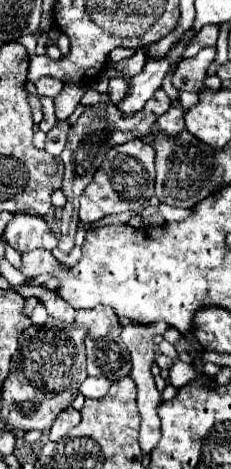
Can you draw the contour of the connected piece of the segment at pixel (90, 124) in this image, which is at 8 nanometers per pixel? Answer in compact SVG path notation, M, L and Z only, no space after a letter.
M161 89L157 91L149 103L143 107L143 111L139 111L139 115L131 115L131 117L121 117L119 109L113 105L113 103L99 103L95 105L101 109L101 113L83 113L77 123L71 127L69 135L67 135L67 143L65 143L65 149L61 153L61 161L65 165L65 177L63 177L63 195L67 197L67 203L63 207L63 217L61 217L61 233L59 233L59 249L63 253L71 253L71 249L75 247L75 233L77 233L77 223L79 223L79 217L77 217L77 211L79 211L79 195L83 193L83 189L89 185L89 181L93 179L95 171L99 169L101 165L101 157L113 149L113 145L121 145L121 143L127 143L131 139L143 139L143 137L149 137L153 127L155 127L155 121L161 113L165 113L169 107L171 107L171 99L169 95Z

